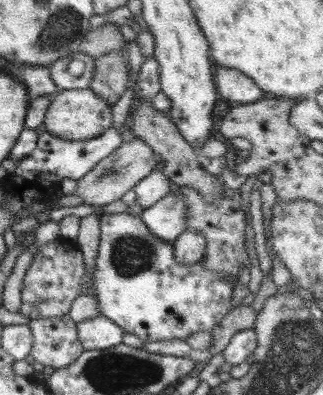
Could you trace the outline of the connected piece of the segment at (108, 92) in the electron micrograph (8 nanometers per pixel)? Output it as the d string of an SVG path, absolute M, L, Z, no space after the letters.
M124 46L124 54L110 52L101 58L96 59L96 69L90 90L96 92L106 100L106 104L114 107L122 94L126 92L128 84L128 47Z

